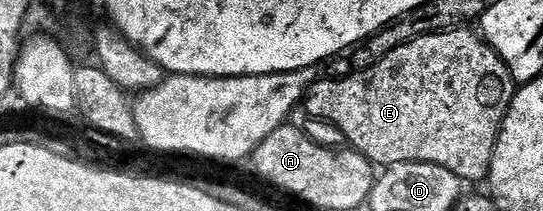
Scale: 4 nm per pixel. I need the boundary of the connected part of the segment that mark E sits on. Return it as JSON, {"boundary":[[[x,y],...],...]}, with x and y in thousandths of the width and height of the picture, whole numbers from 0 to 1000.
{"boundary":[[[827,137],[810,147],[803,166],[779,166],[726,232],[726,251],[711,251],[711,270],[703,270],[703,289],[696,289],[696,308],[672,336],[650,332],[648,355],[635,374],[591,365],[576,393],[567,445],[560,455],[556,526],[562,526],[562,550],[567,564],[608,573],[608,592],[622,592],[622,611],[630,611],[634,635],[635,682],[663,735],[672,735],[694,796],[713,801],[735,773],[790,773],[807,782],[814,801],[829,801],[829,820],[836,820],[856,872],[890,872],[902,820],[902,782],[910,763],[910,706],[917,687],[921,616],[943,493],[943,469],[952,441],[954,398],[943,370],[943,332],[928,303],[921,256],[902,209],[891,199],[875,142],[871,142],[873,152],[862,142],[869,137]]]}

